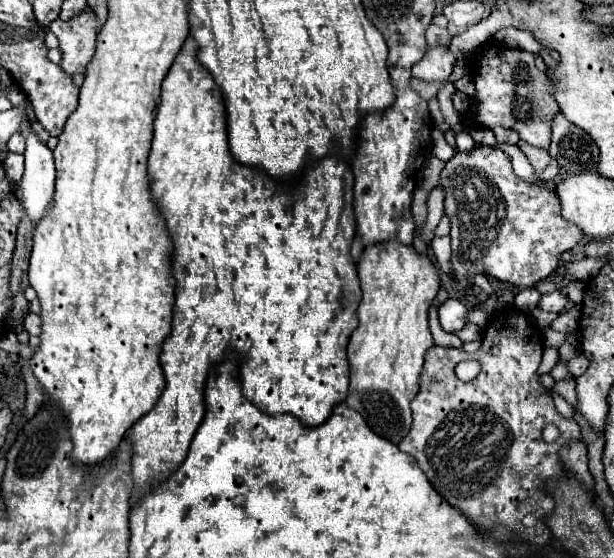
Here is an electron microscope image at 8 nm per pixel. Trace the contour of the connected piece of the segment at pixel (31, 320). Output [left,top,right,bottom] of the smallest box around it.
[24,313,40,335]

